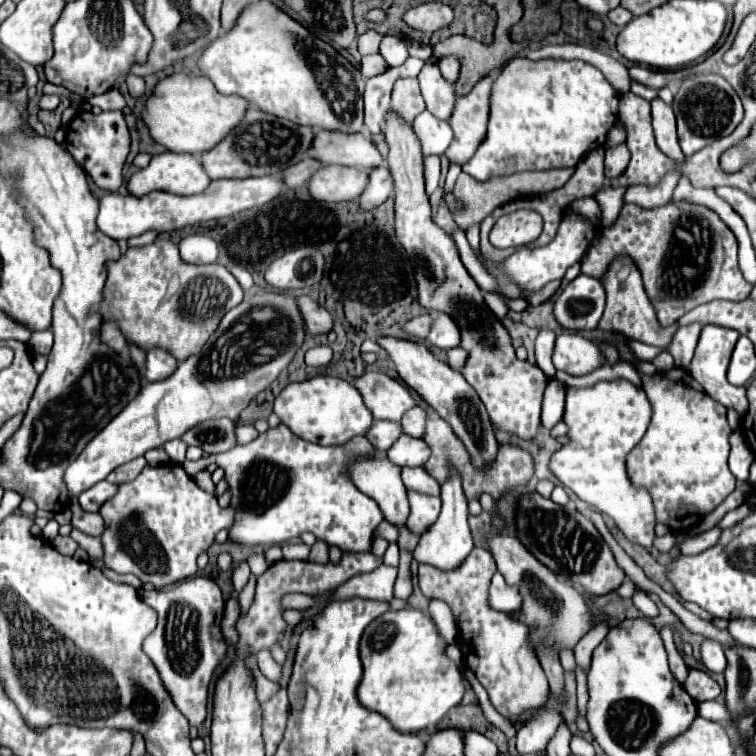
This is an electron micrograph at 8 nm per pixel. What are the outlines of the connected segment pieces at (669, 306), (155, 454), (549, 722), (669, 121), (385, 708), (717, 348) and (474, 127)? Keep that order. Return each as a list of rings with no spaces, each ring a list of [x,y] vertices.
[[[668,203],[648,211],[636,205],[622,207],[618,219],[598,231],[594,245],[590,245],[586,257],[582,257],[581,273],[602,279],[608,263],[618,255],[630,255],[636,263],[662,327],[676,323],[696,305],[714,299],[744,301],[752,289],[738,269],[734,233],[714,211],[700,205]]]
[[[162,447],[150,449],[144,457],[146,457],[146,461],[148,461],[150,465],[164,465],[164,463],[168,463],[168,455],[166,455],[166,451],[164,451]]]
[[[542,709],[540,713],[536,713],[526,725],[518,729],[518,735],[516,735],[518,753],[526,755],[526,753],[536,753],[536,751],[546,749],[546,743],[556,733],[560,721],[562,721],[560,711]]]
[[[656,97],[651,101],[651,115],[655,140],[659,149],[666,155],[670,155],[674,161],[682,161],[684,155],[680,151],[672,107]]]
[[[418,609],[386,611],[362,633],[362,681],[358,701],[370,711],[382,713],[398,731],[418,733],[436,725],[464,695],[462,671],[444,655],[446,643],[432,619]]]
[[[716,325],[702,327],[702,333],[700,333],[700,339],[698,339],[698,345],[696,345],[696,353],[694,353],[694,359],[692,359],[690,367],[688,367],[688,371],[692,373],[692,377],[704,387],[704,391],[714,401],[726,405],[726,409],[746,412],[749,407],[748,399],[746,399],[746,389],[744,387],[734,387],[726,379],[730,355],[732,355],[732,349],[734,349],[738,337],[740,335],[734,329],[724,329],[724,327],[716,327]]]
[[[488,75],[482,81],[478,81],[478,85],[474,85],[474,89],[468,95],[458,97],[454,113],[450,115],[454,139],[444,153],[450,163],[464,165],[476,153],[478,145],[484,141],[492,83],[494,75]]]

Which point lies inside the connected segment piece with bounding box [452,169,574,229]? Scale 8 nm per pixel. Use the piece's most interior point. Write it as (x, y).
(478, 199)

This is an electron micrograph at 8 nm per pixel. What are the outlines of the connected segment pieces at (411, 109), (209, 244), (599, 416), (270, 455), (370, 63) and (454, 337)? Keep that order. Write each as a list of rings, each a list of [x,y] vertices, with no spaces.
[[[398,79],[396,81],[390,107],[406,123],[414,121],[414,117],[420,113],[420,105],[416,105],[416,79]]]
[[[188,235],[178,243],[180,257],[186,263],[216,263],[218,257],[218,245],[214,239],[206,235]]]
[[[624,379],[599,381],[584,389],[566,389],[566,409],[562,421],[568,425],[568,443],[550,459],[552,475],[582,501],[614,519],[628,541],[652,547],[654,541],[654,507],[644,489],[630,485],[626,475],[626,455],[644,437],[652,417],[646,393]]]
[[[286,425],[268,429],[258,439],[246,445],[236,445],[226,453],[210,455],[210,461],[220,465],[226,473],[228,487],[232,493],[230,505],[236,509],[236,521],[230,529],[230,537],[246,545],[268,545],[268,543],[274,545],[296,539],[304,531],[310,531],[316,535],[316,539],[322,539],[328,545],[336,545],[342,551],[350,551],[350,553],[370,551],[374,531],[382,521],[382,511],[378,509],[372,497],[356,489],[356,485],[348,475],[348,467],[352,465],[352,459],[358,457],[382,457],[382,453],[378,449],[372,449],[372,445],[364,437],[354,437],[350,445],[322,447],[296,437]]]
[[[366,55],[360,59],[360,73],[364,77],[374,77],[374,75],[380,75],[386,71],[386,61],[382,59],[382,55]]]
[[[436,313],[428,341],[440,349],[446,349],[446,351],[458,347],[460,333],[458,333],[458,325],[454,325],[454,319],[446,317],[444,313]]]

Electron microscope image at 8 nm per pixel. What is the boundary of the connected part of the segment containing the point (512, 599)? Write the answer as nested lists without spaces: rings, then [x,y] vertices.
[[[494,573],[492,583],[490,583],[490,601],[488,601],[488,605],[492,609],[510,613],[510,611],[516,611],[516,609],[522,607],[522,597],[520,597],[518,589],[506,585],[506,581],[500,573]]]

